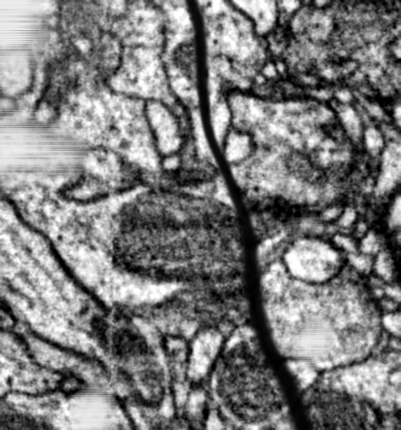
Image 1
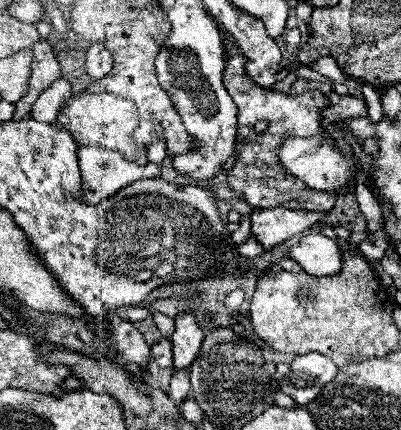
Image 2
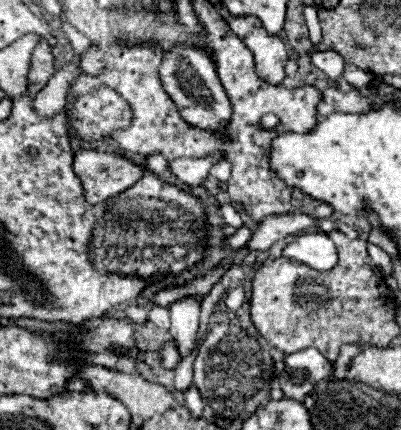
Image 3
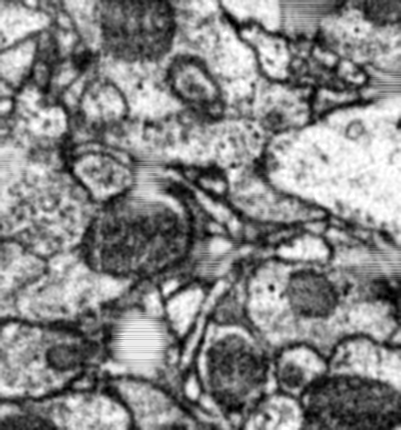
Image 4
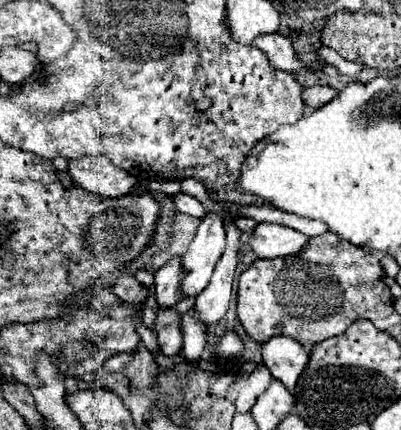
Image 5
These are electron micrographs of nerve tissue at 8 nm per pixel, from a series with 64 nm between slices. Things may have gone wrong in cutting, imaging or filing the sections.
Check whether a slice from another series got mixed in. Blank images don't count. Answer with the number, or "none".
none

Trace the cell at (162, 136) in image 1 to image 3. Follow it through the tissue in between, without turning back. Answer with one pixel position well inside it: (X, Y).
(157, 164)

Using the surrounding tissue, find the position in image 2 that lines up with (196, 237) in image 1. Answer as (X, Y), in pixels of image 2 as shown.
(178, 241)

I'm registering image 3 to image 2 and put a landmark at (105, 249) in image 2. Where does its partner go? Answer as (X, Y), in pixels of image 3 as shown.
(103, 248)

